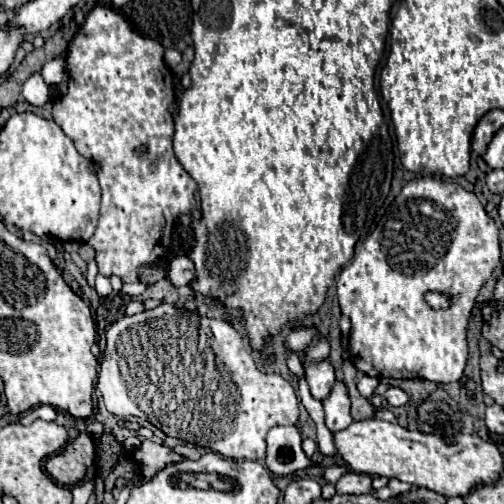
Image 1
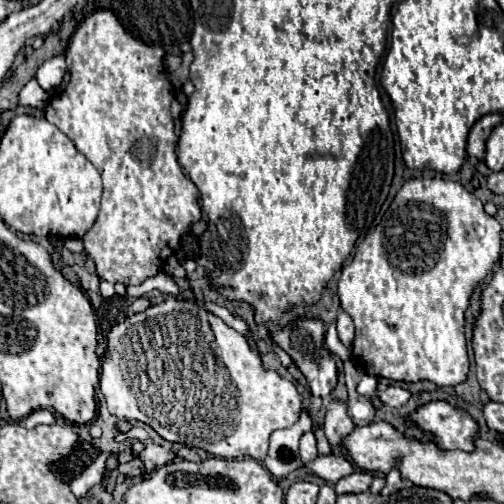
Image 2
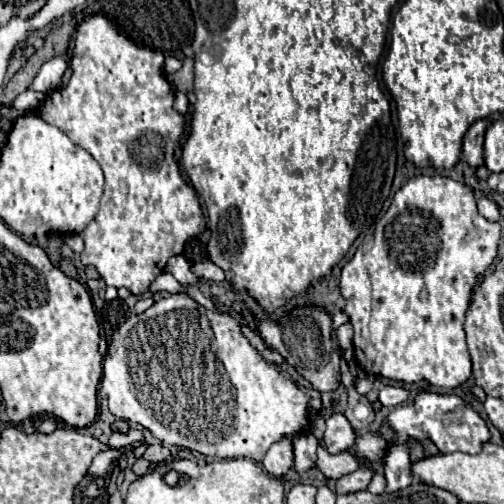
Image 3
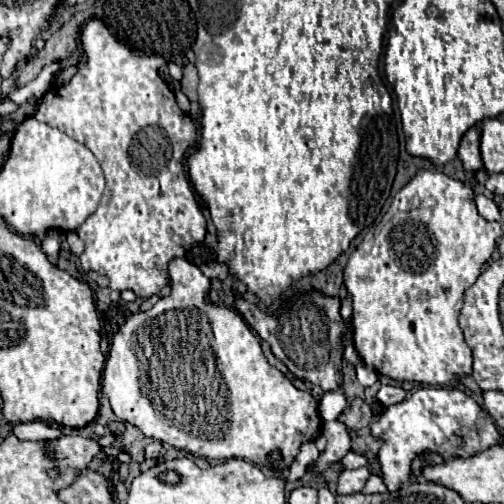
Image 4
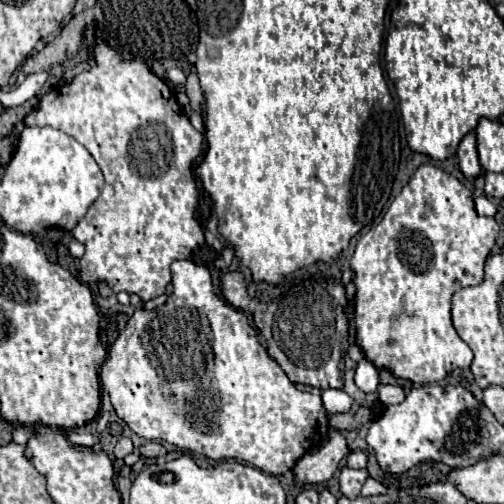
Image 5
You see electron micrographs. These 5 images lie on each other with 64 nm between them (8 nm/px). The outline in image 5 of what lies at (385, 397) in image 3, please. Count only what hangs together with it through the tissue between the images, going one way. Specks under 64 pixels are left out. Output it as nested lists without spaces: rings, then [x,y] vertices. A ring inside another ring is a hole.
[[[380,386],[378,394],[384,404],[398,404],[404,400],[404,390],[400,386]]]

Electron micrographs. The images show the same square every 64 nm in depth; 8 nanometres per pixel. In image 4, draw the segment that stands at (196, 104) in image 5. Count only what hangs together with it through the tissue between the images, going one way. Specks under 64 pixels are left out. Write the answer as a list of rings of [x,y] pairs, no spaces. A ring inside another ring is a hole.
[[[188,64],[184,68],[184,76],[182,76],[182,82],[180,82],[180,90],[190,98],[190,102],[196,102],[198,100],[196,88],[198,88],[198,74],[196,74],[194,64]]]

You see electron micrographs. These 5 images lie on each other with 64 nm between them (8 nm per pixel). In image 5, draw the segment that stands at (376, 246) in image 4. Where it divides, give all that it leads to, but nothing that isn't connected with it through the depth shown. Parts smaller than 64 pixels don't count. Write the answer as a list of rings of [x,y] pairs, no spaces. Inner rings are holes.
[[[424,164],[394,198],[382,222],[360,236],[350,260],[356,282],[356,340],[364,356],[378,368],[388,368],[398,378],[414,384],[444,380],[454,368],[470,366],[472,350],[456,334],[450,320],[450,298],[464,286],[484,282],[484,262],[498,236],[494,218],[478,216],[472,192],[448,172]]]

